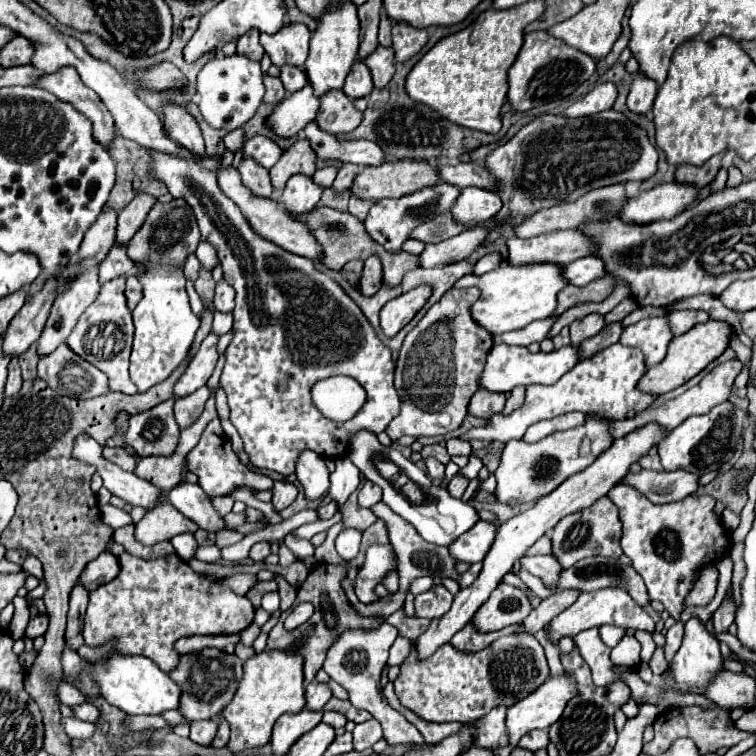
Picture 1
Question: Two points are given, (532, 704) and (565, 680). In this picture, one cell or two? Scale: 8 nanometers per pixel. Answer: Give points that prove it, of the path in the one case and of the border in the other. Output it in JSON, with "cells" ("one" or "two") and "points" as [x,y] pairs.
{"cells":"one","points":[[549,689]]}

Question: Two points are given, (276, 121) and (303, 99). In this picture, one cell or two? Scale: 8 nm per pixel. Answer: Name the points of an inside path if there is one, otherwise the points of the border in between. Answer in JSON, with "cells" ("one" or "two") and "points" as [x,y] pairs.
{"cells":"one","points":[[289,112]]}

